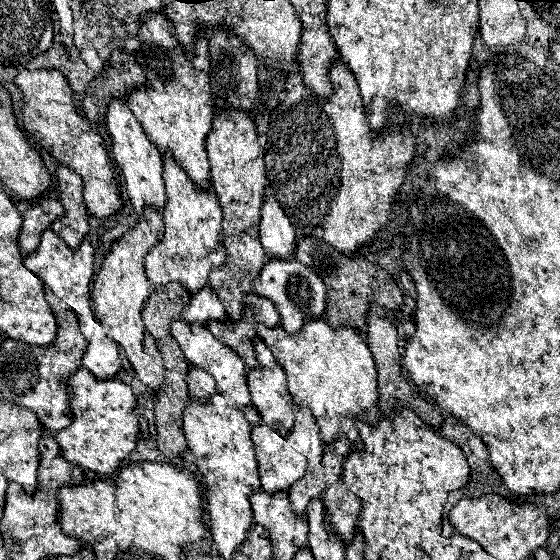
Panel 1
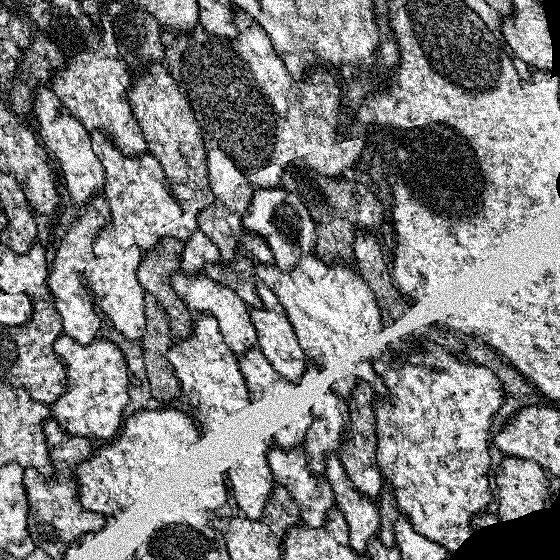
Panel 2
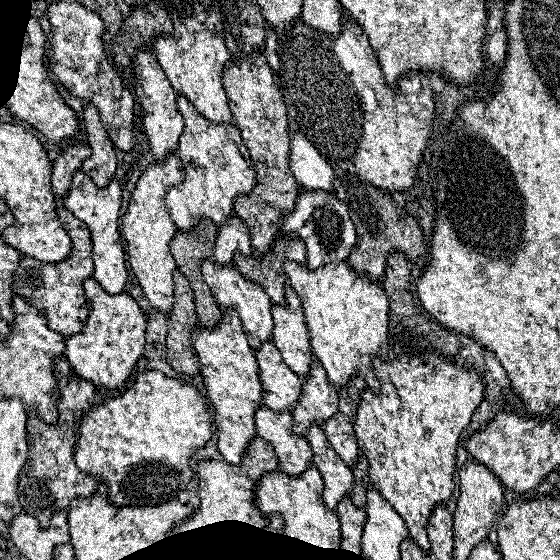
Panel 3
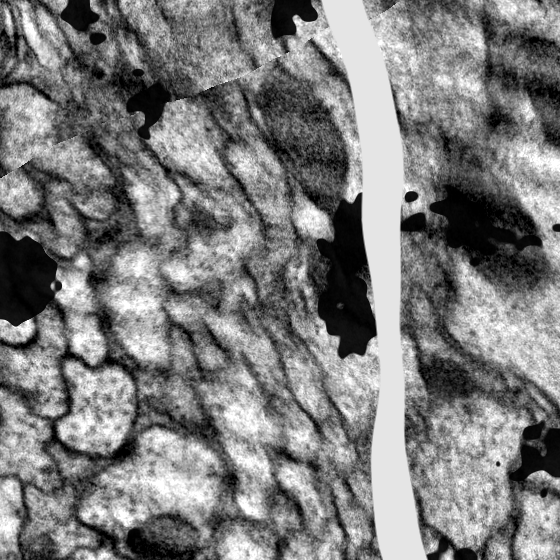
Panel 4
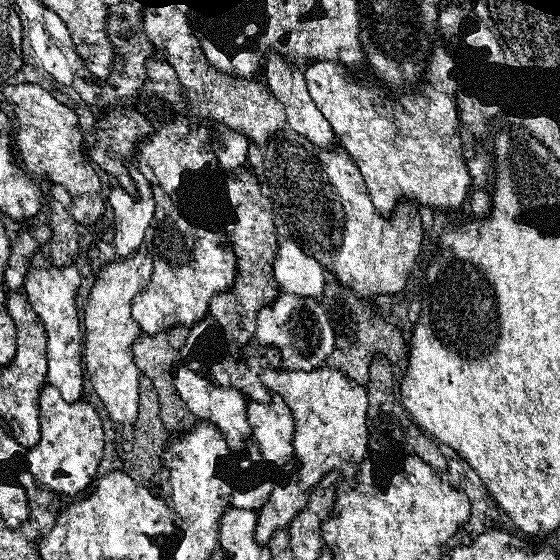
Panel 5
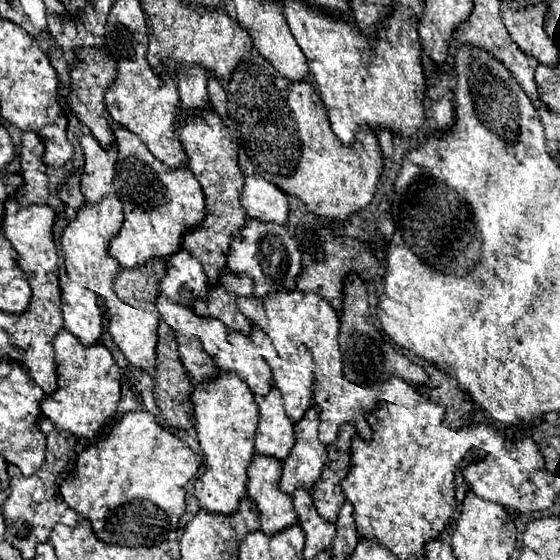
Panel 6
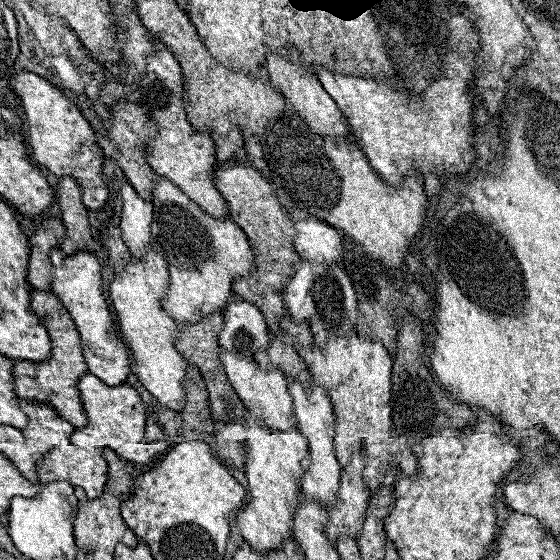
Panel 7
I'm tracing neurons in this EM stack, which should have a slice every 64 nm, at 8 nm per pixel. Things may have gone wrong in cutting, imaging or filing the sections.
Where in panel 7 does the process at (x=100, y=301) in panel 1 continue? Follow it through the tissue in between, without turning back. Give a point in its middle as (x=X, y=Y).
(x=137, y=297)

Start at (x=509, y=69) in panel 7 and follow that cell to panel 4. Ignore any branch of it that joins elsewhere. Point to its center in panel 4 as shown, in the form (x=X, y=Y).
(x=513, y=8)

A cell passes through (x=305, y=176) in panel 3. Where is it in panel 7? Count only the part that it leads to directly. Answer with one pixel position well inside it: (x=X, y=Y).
(x=317, y=242)

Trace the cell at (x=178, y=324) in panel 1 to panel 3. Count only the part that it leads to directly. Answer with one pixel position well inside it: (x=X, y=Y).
(x=228, y=286)

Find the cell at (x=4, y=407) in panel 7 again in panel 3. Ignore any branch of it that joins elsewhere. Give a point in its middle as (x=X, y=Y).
(x=3, y=261)

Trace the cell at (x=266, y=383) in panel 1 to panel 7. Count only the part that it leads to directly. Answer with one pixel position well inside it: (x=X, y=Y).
(x=317, y=421)

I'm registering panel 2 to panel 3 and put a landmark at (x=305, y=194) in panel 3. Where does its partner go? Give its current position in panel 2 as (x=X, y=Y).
(x=264, y=200)

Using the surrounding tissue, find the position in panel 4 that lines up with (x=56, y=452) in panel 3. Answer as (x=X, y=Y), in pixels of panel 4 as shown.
(x=55, y=510)

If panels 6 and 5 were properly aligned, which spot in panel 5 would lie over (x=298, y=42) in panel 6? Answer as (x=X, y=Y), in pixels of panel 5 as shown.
(x=331, y=125)

